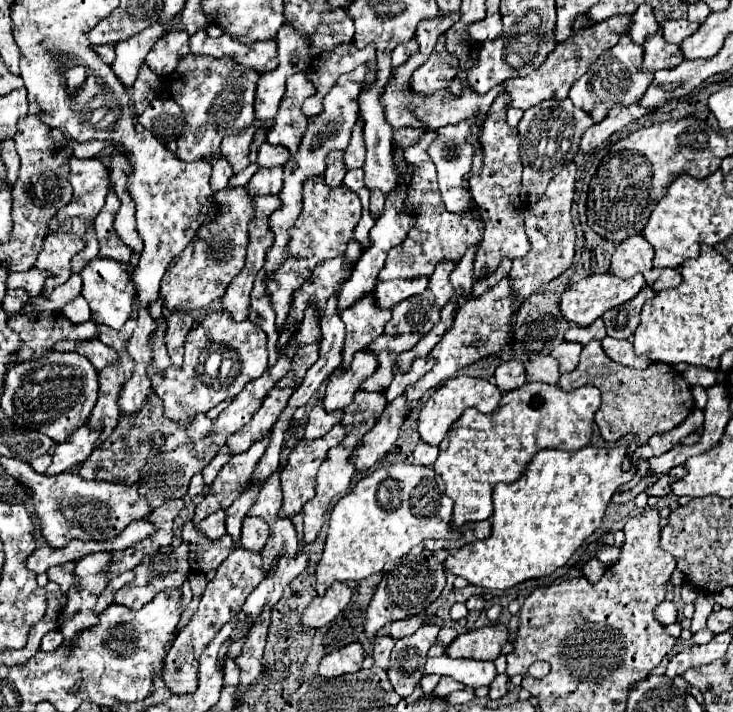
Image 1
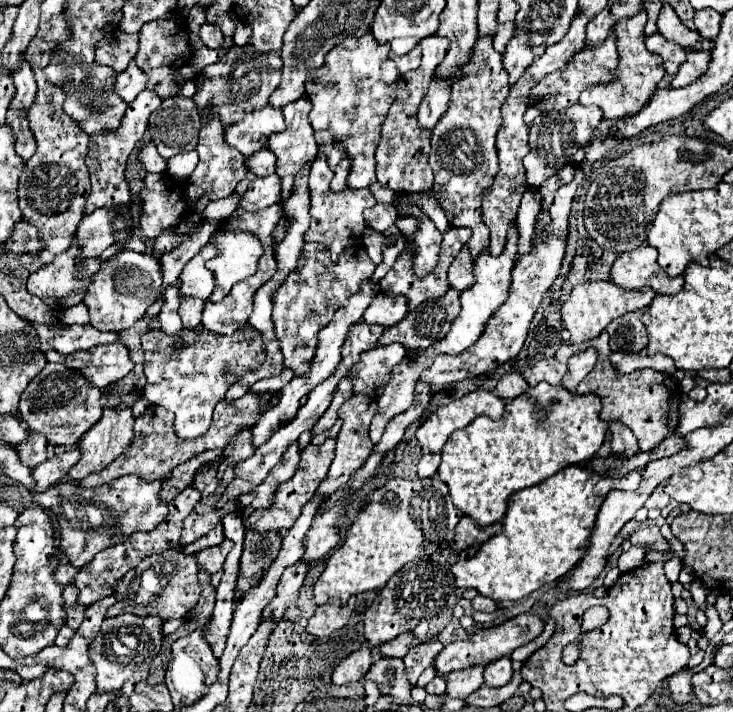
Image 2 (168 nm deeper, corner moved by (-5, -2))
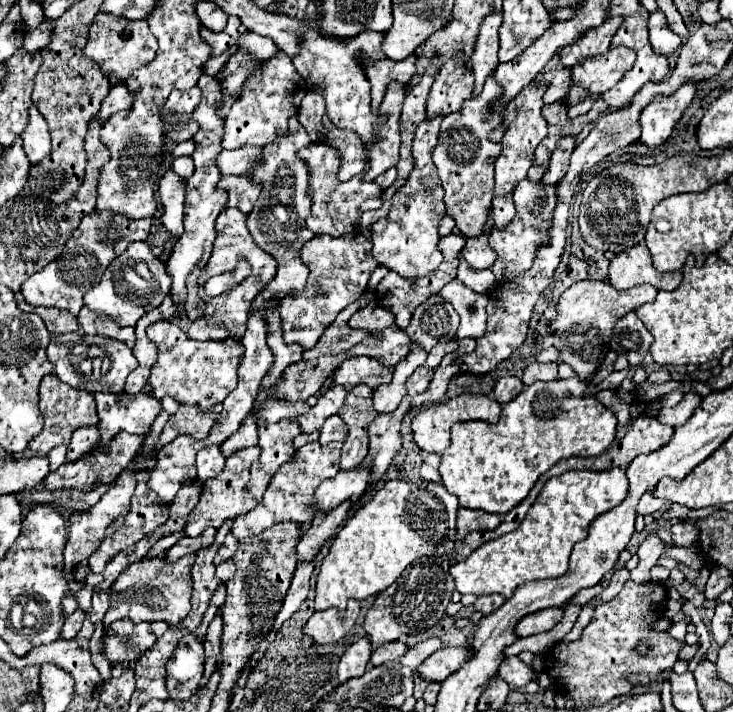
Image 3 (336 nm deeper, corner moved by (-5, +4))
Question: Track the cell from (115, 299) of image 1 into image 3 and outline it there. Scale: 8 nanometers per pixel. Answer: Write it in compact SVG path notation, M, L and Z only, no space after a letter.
M134 242L122 256L110 262L100 284L84 294L84 302L90 310L108 314L120 326L134 326L146 312L162 304L162 300L170 292L170 286L172 278L166 272L166 266L158 260L158 256L152 254L150 246L146 242Z

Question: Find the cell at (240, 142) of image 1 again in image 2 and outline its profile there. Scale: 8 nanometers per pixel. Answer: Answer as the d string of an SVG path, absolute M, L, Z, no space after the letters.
M264 106L260 110L254 110L244 116L244 120L232 124L224 130L224 140L228 146L238 148L244 158L250 158L254 152L262 150L266 146L266 140L274 132L282 132L284 116L282 110L274 110L270 106Z

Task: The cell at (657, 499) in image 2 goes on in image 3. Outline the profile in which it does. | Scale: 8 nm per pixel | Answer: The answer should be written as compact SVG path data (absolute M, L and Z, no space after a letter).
M654 490L646 492L640 498L640 501L636 507L637 515L646 516L648 514L653 514L659 511L665 505L665 501L655 497L653 493Z

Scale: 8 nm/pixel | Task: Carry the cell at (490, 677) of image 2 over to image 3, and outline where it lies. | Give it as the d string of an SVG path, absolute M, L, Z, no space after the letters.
M508 656L500 664L500 678L506 680L510 686L524 688L528 682L532 682L536 678L536 672L532 666L524 664L518 656Z

